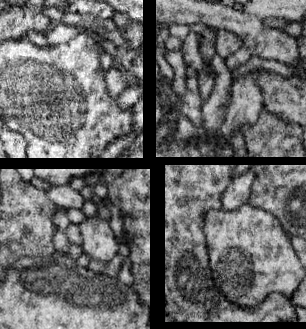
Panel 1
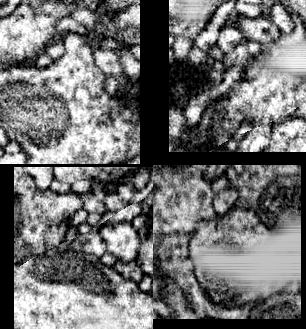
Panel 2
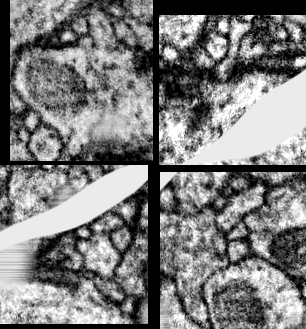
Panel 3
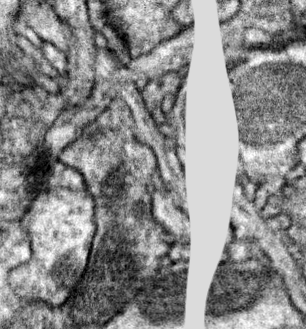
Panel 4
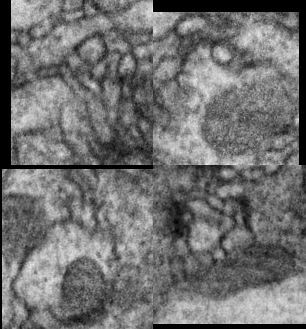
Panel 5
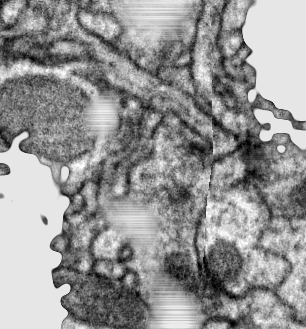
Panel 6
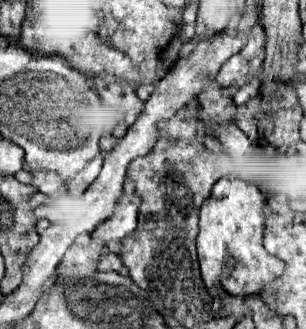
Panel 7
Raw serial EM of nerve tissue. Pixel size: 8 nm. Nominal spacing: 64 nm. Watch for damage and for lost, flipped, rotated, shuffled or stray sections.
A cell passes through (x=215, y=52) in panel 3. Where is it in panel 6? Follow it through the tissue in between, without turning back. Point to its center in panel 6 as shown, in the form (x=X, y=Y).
(x=230, y=43)

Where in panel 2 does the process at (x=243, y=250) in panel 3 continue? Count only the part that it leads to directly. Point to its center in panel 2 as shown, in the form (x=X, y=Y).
(x=225, y=201)

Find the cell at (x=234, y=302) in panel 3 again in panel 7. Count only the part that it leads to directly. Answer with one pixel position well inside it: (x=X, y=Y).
(x=233, y=211)

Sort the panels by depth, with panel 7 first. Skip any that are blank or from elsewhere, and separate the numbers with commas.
7, 4, 6, 1, 5, 2, 3

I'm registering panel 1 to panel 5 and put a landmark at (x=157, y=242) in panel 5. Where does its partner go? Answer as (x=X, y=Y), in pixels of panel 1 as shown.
(x=144, y=252)

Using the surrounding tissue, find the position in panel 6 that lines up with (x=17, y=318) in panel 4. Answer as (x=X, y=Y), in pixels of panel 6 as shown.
(x=278, y=305)

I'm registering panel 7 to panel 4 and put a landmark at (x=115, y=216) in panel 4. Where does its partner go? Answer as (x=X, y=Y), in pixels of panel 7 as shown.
(x=176, y=227)

